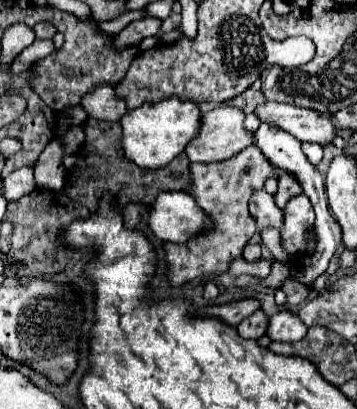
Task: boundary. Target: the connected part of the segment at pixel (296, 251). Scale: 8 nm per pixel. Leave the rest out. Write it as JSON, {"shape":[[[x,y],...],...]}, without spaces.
{"shape":[[[298,195],[290,199],[290,203],[284,207],[284,249],[292,253],[295,258],[306,254],[307,242],[304,239],[304,229],[314,225],[315,215],[312,203],[306,195]]]}

